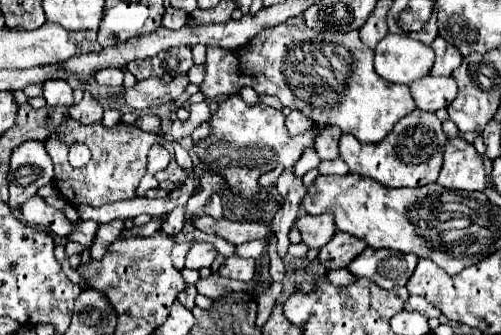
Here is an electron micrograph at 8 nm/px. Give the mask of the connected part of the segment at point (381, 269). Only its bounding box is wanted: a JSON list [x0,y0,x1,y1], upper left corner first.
[347,248,417,288]

